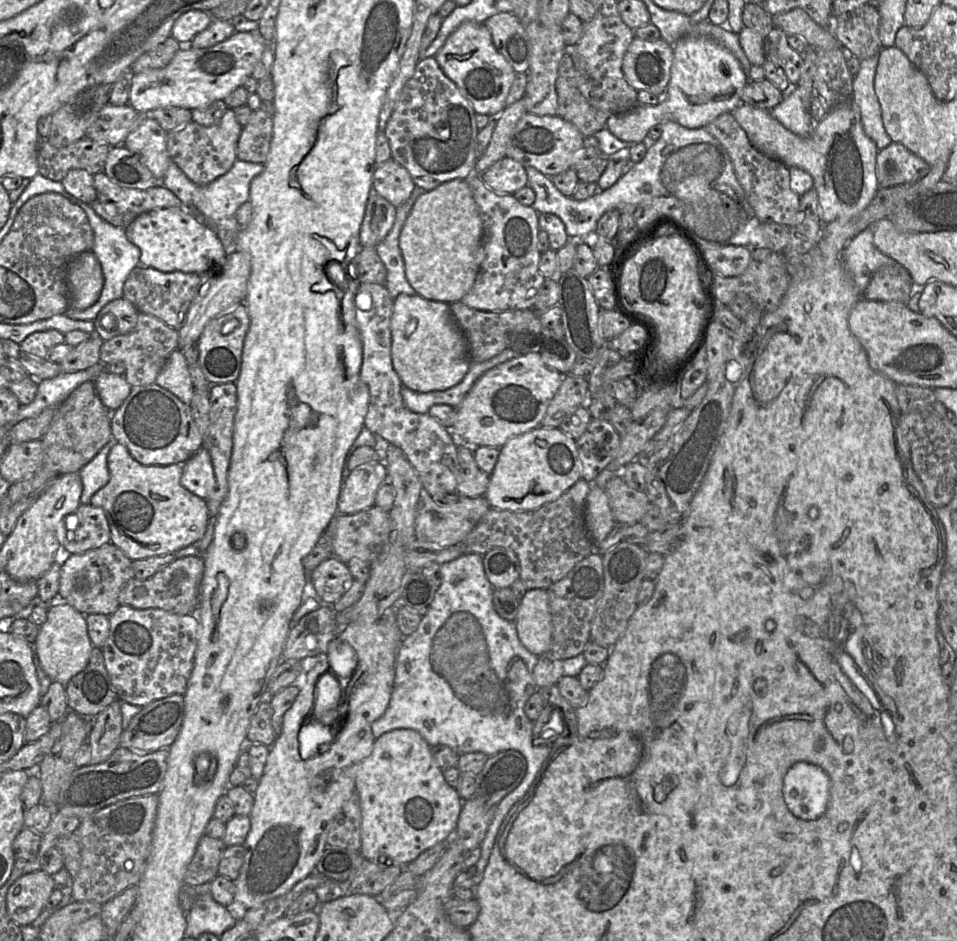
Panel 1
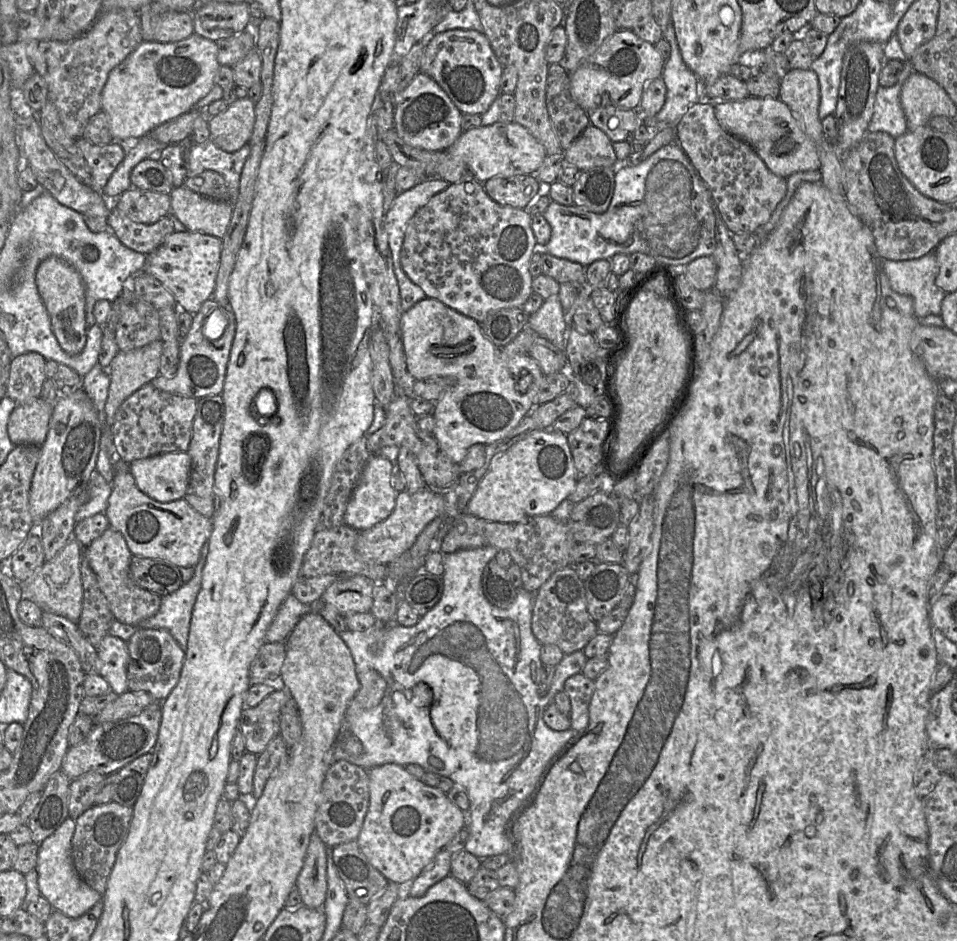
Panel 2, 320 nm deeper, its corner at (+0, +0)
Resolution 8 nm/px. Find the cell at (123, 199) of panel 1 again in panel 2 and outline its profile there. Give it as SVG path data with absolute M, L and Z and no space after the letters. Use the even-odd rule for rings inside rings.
M113 205L107 224L109 230L123 245L145 255L157 249L174 232L173 223L168 216L160 218L153 224L136 223Z

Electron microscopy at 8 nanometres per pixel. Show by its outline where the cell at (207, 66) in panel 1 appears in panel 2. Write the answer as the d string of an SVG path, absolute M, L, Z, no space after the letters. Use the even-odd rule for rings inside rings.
M196 33L177 42L143 41L123 62L110 71L102 90L101 111L107 115L113 141L119 142L127 153L127 145L130 145L130 142L139 140L157 126L194 109L197 102L215 85L215 76L220 66L217 54L217 43Z

